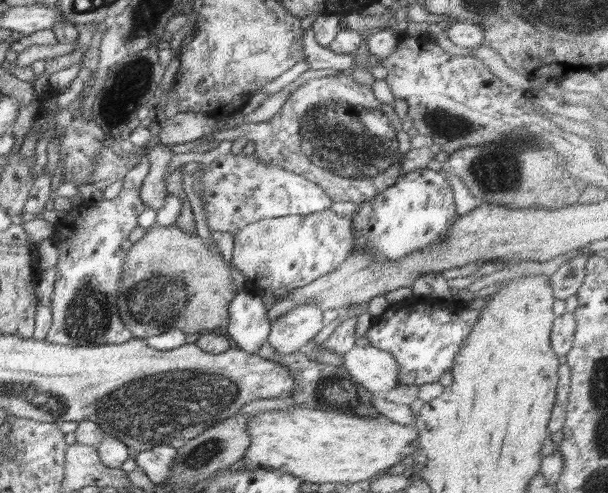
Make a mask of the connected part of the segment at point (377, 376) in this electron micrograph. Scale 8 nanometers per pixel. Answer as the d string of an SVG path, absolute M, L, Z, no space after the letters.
M358 343L341 356L342 367L359 387L374 395L384 395L398 383L398 362L384 350Z

